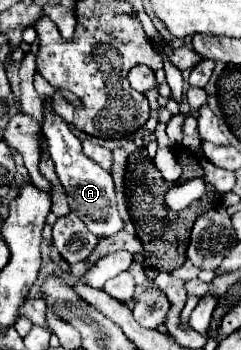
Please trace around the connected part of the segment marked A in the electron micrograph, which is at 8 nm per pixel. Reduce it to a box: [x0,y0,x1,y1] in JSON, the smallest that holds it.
[42,98,124,236]

